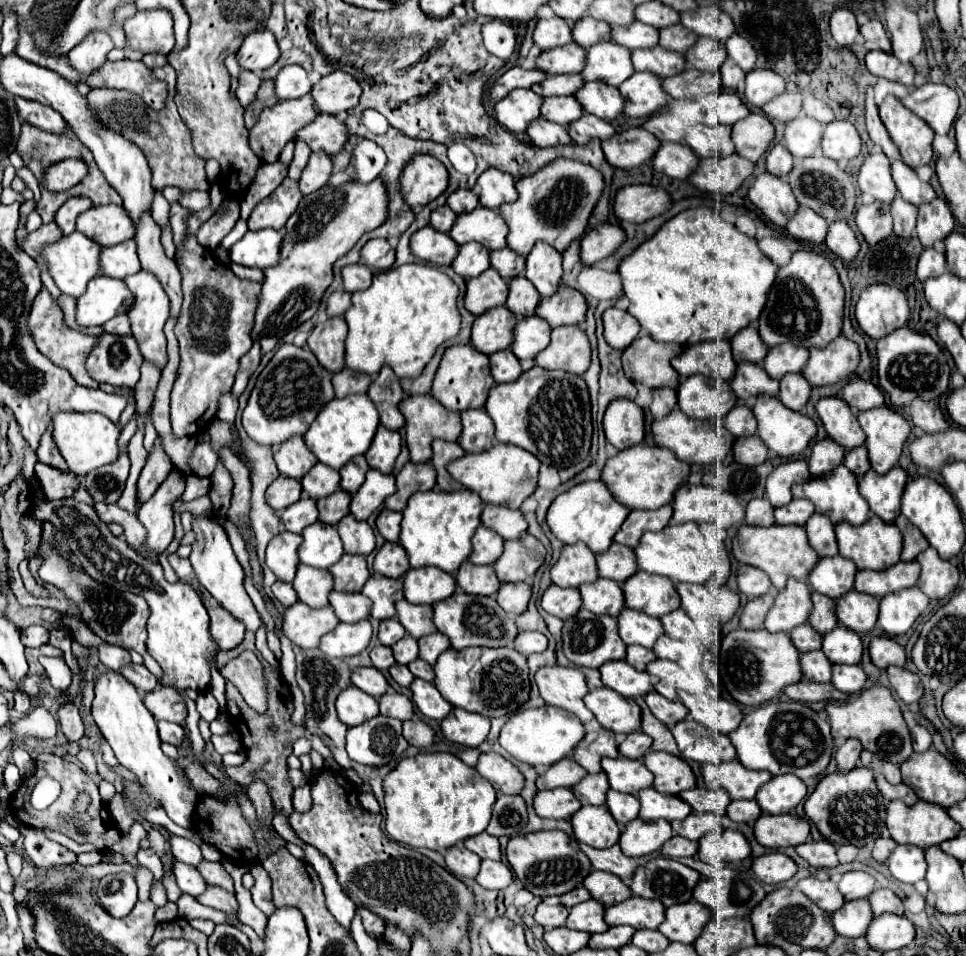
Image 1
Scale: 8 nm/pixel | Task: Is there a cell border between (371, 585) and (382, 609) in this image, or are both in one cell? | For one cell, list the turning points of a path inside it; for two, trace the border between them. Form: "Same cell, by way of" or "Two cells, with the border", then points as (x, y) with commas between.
Same cell, by way of (377, 597)

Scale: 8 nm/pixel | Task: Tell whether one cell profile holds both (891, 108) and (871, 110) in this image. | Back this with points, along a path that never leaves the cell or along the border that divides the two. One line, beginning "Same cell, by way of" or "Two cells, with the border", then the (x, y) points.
Two cells, with the border (879, 106), (880, 119), (888, 130), (894, 145), (898, 147), (901, 160)

